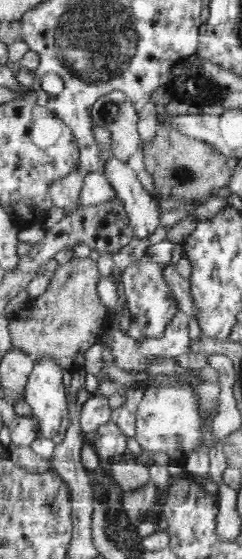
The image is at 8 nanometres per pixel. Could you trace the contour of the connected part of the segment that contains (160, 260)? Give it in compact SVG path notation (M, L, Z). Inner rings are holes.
M166 239L155 243L155 245L150 245L147 247L144 256L121 271L127 308L144 336L159 337L172 317L180 311L175 292L169 288L167 278L165 278L165 269L172 265L171 252L173 248L174 243Z

